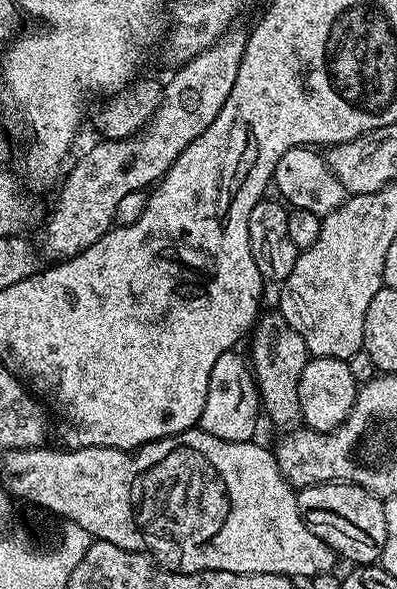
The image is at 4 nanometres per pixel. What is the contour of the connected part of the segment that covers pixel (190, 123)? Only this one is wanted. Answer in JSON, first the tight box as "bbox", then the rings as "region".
{"bbox":[39,24,249,260],"region":[[[240,24],[233,25],[231,30],[219,38],[210,48],[206,48],[198,56],[183,63],[169,82],[164,86],[164,98],[159,105],[158,112],[151,121],[133,138],[110,138],[100,140],[97,146],[92,146],[72,166],[60,195],[56,198],[56,207],[50,210],[42,223],[44,231],[40,234],[39,245],[48,252],[52,260],[73,258],[90,244],[102,240],[102,236],[113,229],[116,213],[118,212],[118,200],[123,200],[130,192],[139,190],[147,191],[149,187],[160,181],[168,169],[174,164],[174,160],[183,152],[189,144],[198,138],[210,124],[214,124],[214,116],[222,112],[222,104],[226,104],[226,96],[230,96],[230,88],[238,80],[238,68],[242,64],[242,56],[246,52],[249,31],[243,30]]]}

